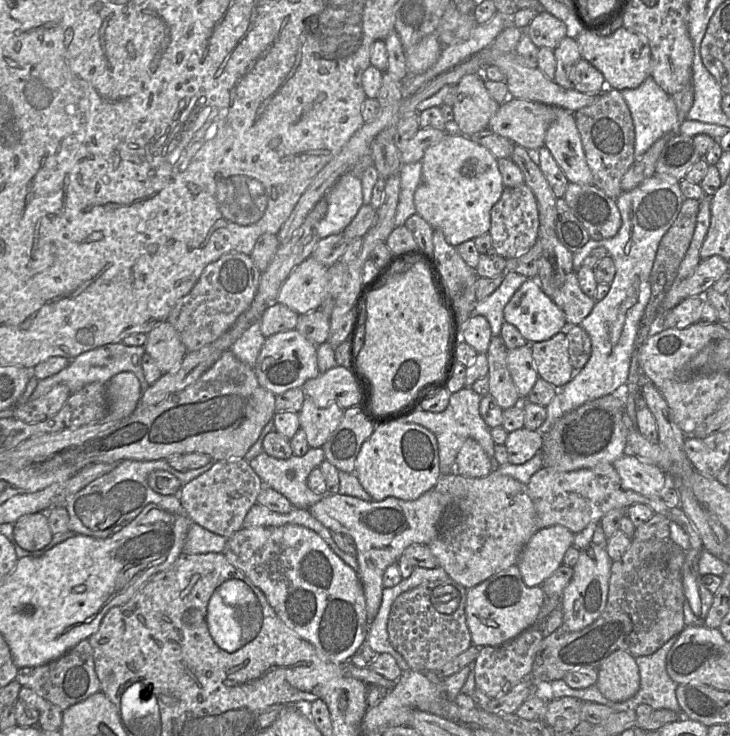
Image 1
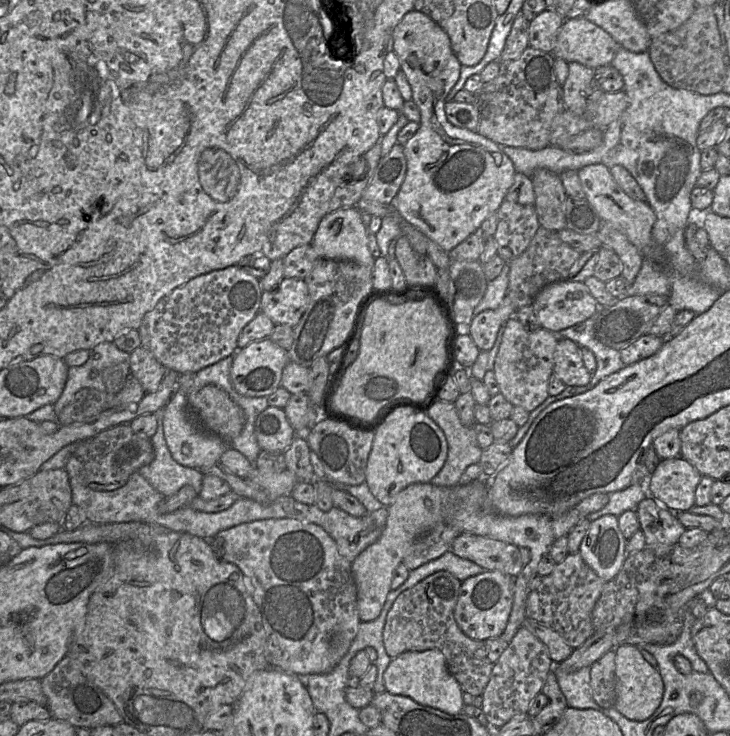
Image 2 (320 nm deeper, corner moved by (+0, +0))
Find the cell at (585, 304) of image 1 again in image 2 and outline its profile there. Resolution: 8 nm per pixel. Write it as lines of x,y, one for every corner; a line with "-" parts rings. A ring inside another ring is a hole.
506,294
500,306
493,310
484,310
473,315
467,332
480,351
489,351
496,340
500,327
515,315
515,306

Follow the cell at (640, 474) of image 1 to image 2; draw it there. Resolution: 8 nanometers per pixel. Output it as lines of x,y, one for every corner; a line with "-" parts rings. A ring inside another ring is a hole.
683,457
663,459
652,472
649,493
670,511
688,511
695,505
695,490
702,475

